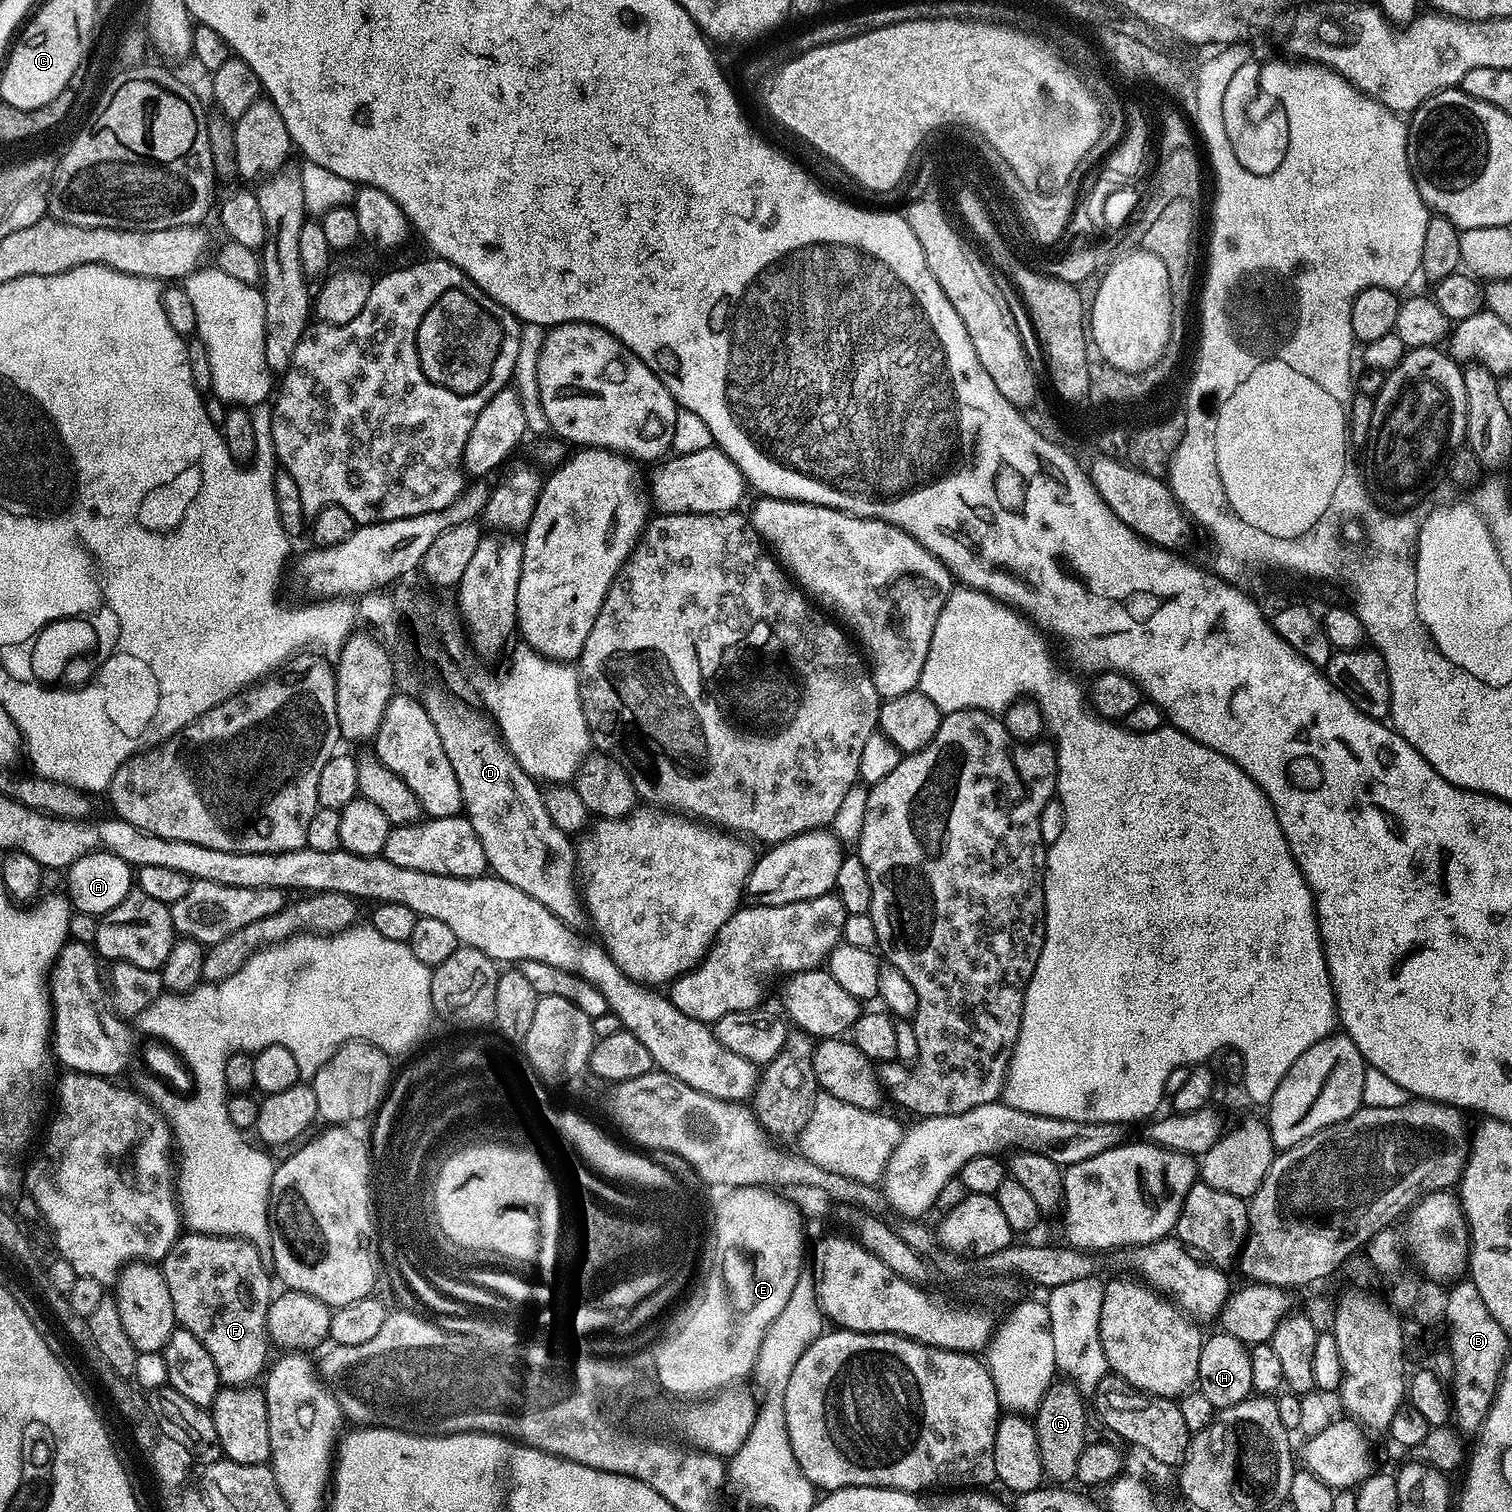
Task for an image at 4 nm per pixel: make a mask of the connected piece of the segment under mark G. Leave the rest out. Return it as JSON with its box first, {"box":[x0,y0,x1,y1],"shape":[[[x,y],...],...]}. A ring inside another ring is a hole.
{"box":[1034,1379,1090,1486],"shape":[[[1057,1379],[1048,1387],[1038,1410],[1034,1413],[1034,1423],[1038,1438],[1038,1454],[1042,1458],[1042,1470],[1049,1481],[1064,1486],[1067,1485],[1064,1484],[1067,1480],[1076,1480],[1078,1458],[1082,1458],[1082,1450],[1089,1439],[1088,1416],[1090,1420],[1085,1393],[1079,1392],[1067,1379]]]}

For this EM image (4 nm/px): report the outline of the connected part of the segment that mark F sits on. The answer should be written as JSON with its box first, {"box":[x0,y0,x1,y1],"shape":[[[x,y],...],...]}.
{"box":[162,1230,274,1386],"shape":[[[188,1230],[164,1255],[162,1271],[174,1301],[177,1325],[190,1330],[206,1346],[214,1366],[218,1366],[221,1385],[248,1386],[254,1382],[251,1380],[259,1381],[270,1360],[268,1307],[274,1289],[273,1277],[262,1266],[258,1250],[240,1236],[211,1236]]]}

